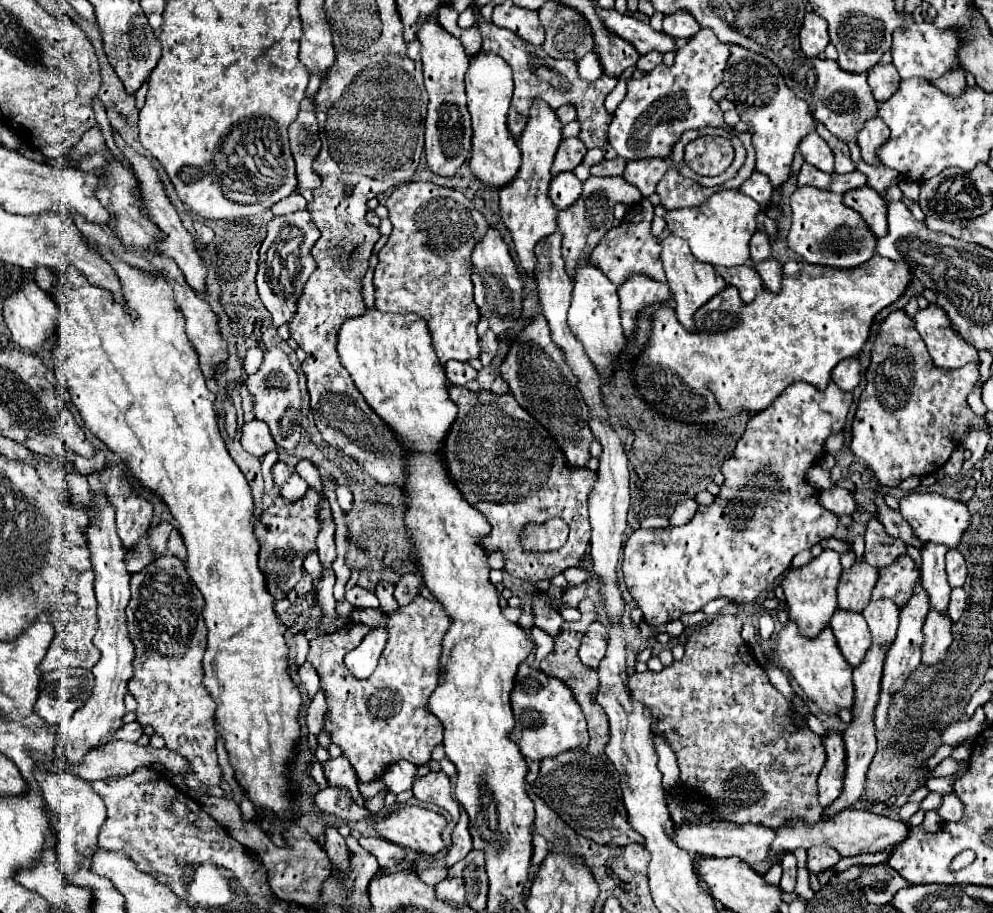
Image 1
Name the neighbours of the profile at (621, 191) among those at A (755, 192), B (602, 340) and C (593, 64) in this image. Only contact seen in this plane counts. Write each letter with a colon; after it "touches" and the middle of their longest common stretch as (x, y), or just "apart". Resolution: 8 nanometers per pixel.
A: apart
B: touches (578, 264)
C: apart

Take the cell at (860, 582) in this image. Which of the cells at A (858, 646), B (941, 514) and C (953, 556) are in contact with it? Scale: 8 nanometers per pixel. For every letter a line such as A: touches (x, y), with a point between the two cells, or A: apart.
A: touches (850, 609)
B: apart
C: apart

